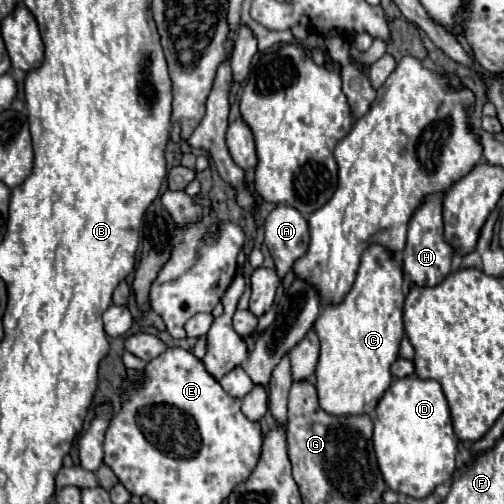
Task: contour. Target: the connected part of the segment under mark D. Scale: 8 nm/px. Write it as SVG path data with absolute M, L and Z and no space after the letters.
M416 375L396 379L376 407L372 441L374 451L376 451L376 461L378 461L384 483L388 485L388 489L392 489L400 495L414 497L414 499L424 499L438 485L446 483L452 477L452 473L456 471L458 439L454 435L454 429L452 429L448 401L442 393L442 387L436 381L430 381L430 379L424 381L424 379L418 379Z

